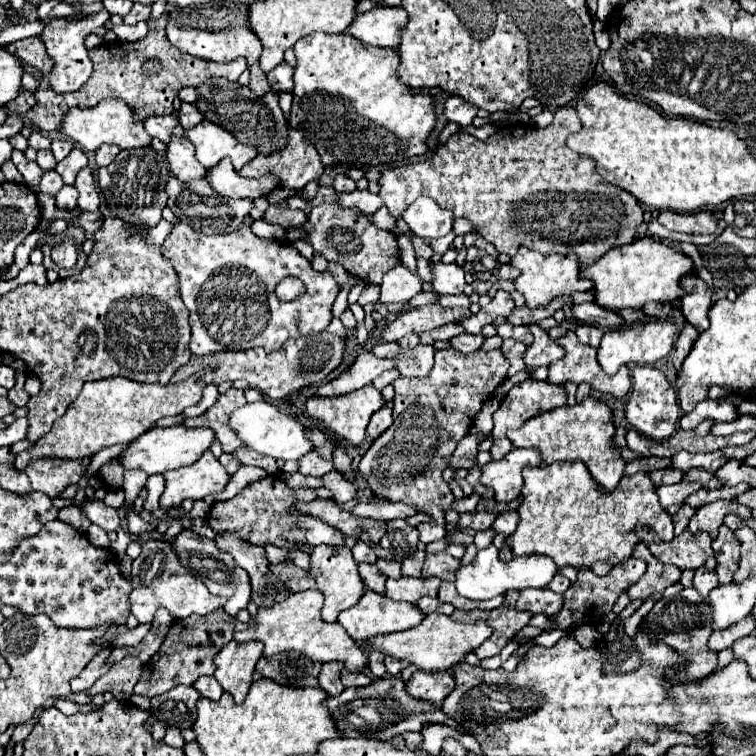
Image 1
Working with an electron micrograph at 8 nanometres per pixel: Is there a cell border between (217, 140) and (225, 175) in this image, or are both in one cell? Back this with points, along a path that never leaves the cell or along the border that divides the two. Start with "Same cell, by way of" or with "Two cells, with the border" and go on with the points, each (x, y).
Two cells, with the border (207, 168), (215, 167), (223, 158), (230, 158), (232, 165), (238, 172)

